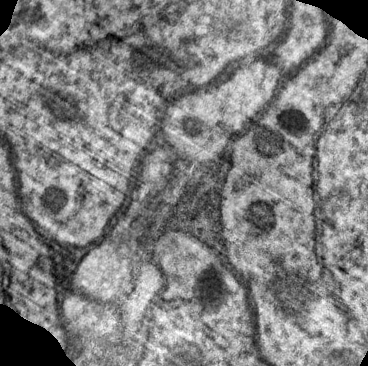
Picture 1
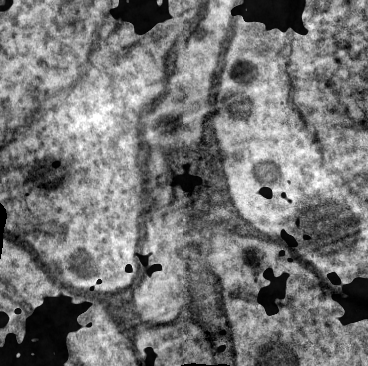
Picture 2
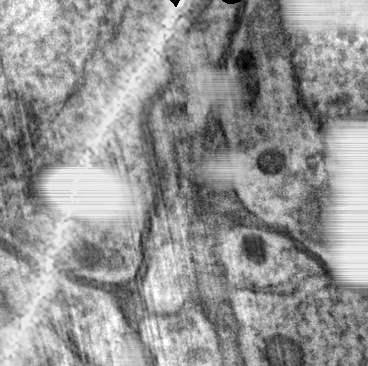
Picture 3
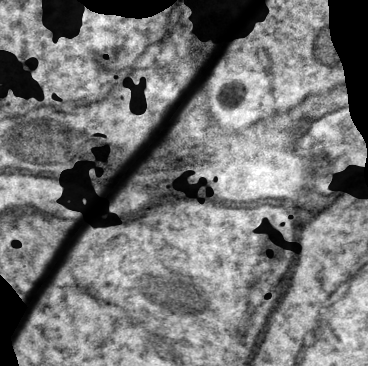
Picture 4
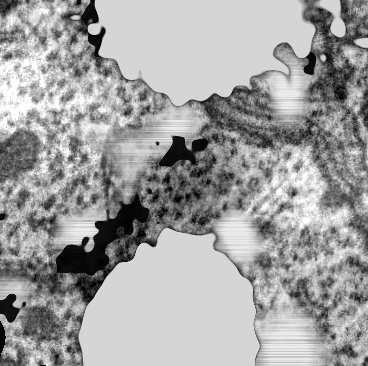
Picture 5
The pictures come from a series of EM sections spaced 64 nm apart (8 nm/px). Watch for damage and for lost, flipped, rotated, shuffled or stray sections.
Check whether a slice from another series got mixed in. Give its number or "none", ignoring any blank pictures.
5

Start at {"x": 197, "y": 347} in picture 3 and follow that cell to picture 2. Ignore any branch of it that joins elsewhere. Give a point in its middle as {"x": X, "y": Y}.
{"x": 180, "y": 355}

